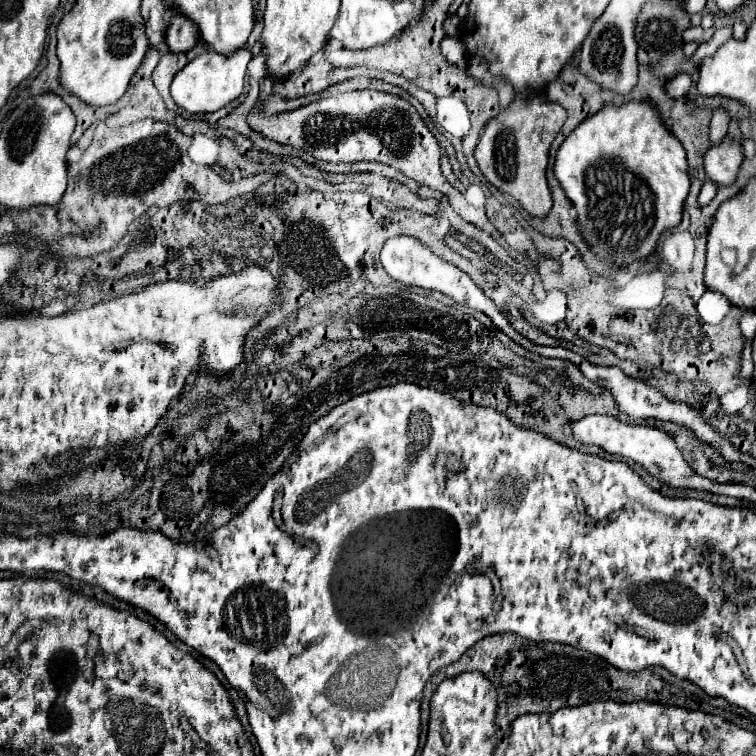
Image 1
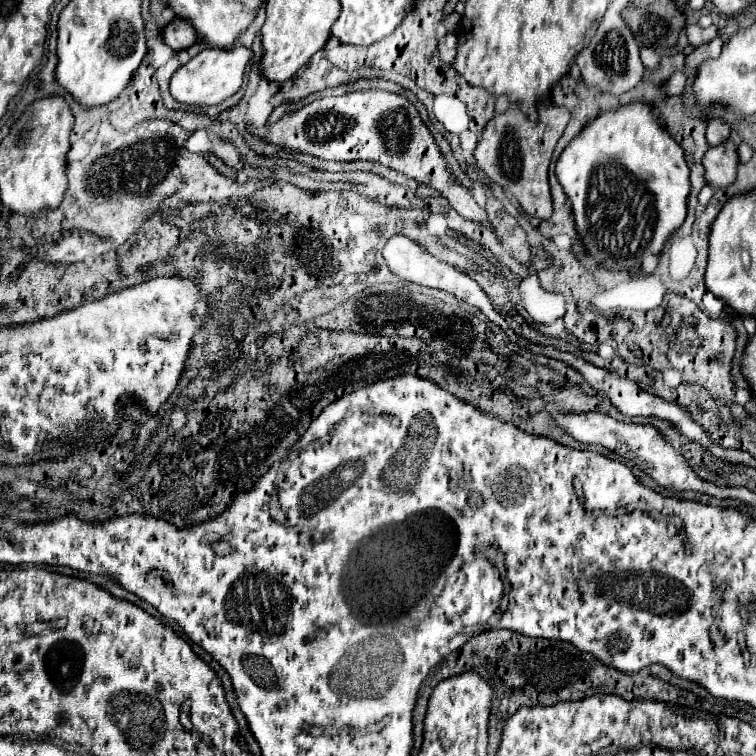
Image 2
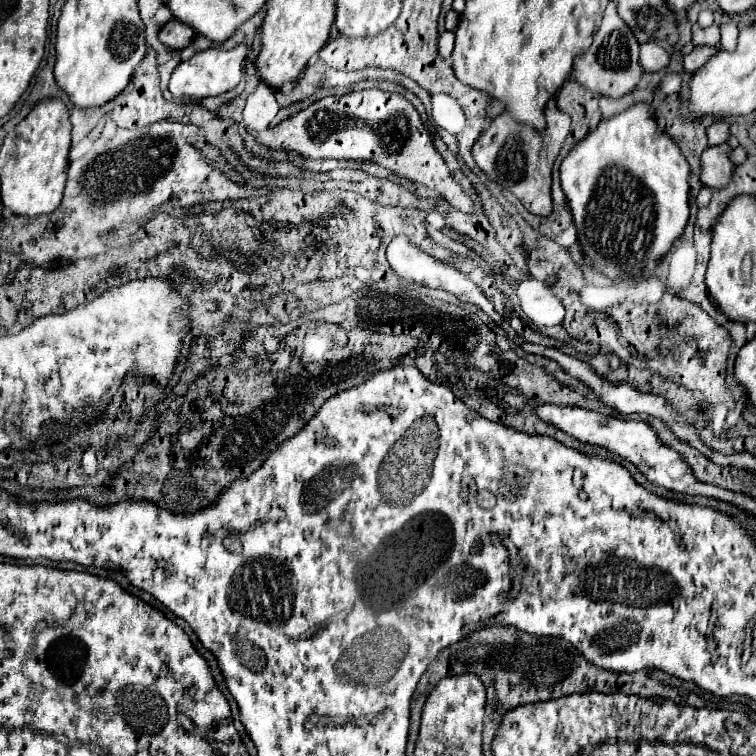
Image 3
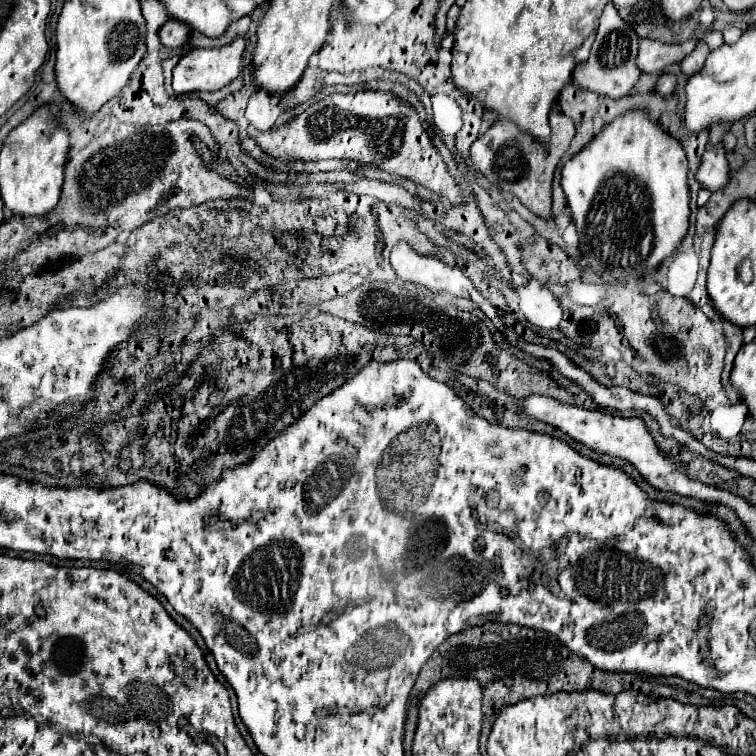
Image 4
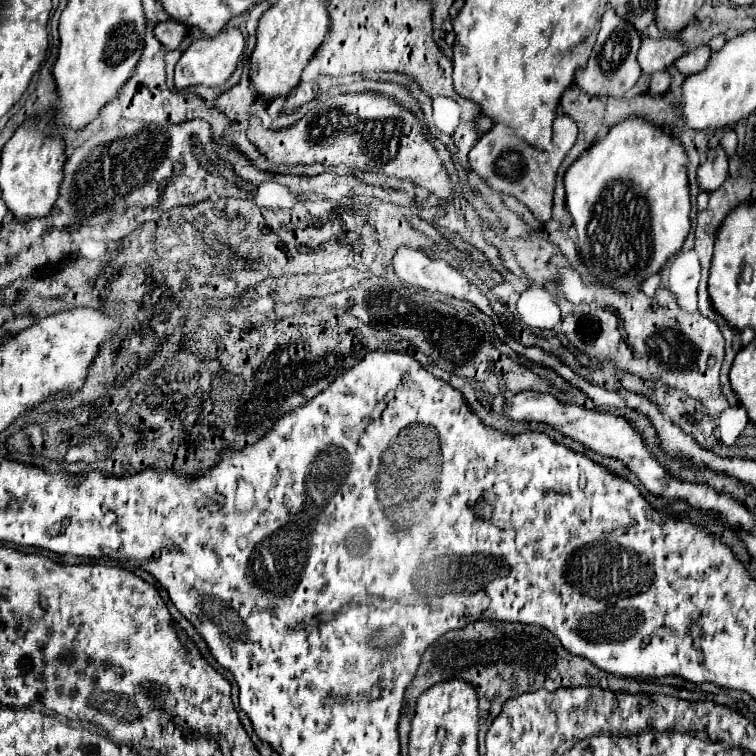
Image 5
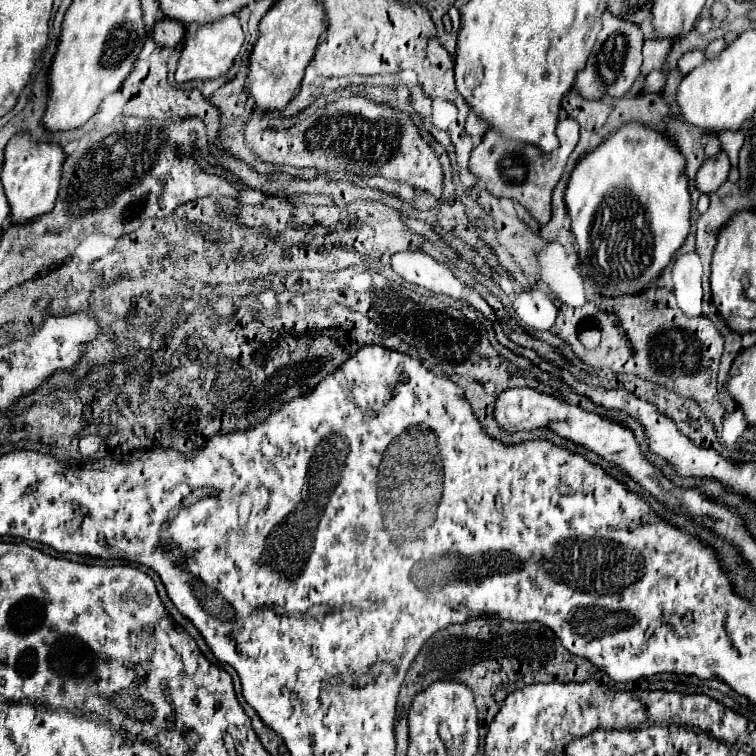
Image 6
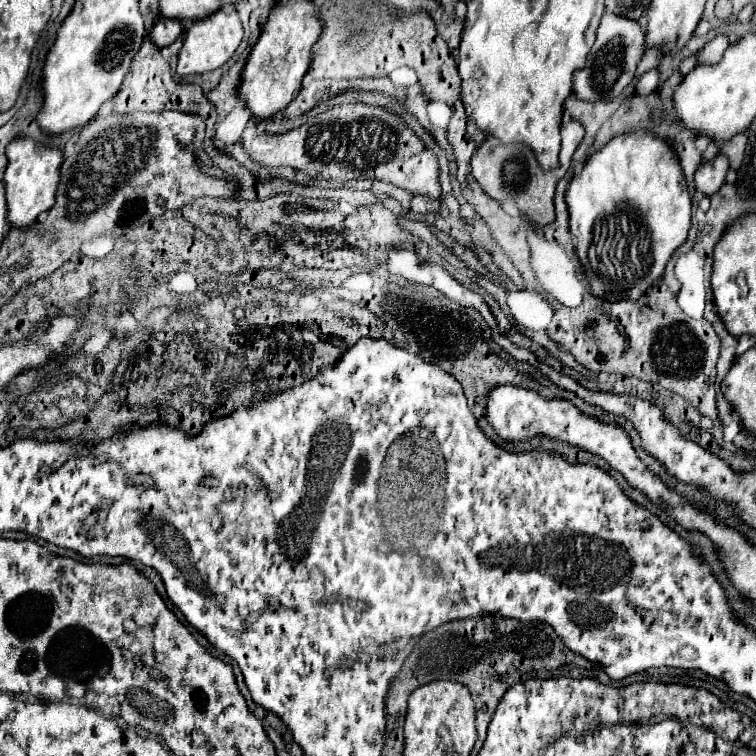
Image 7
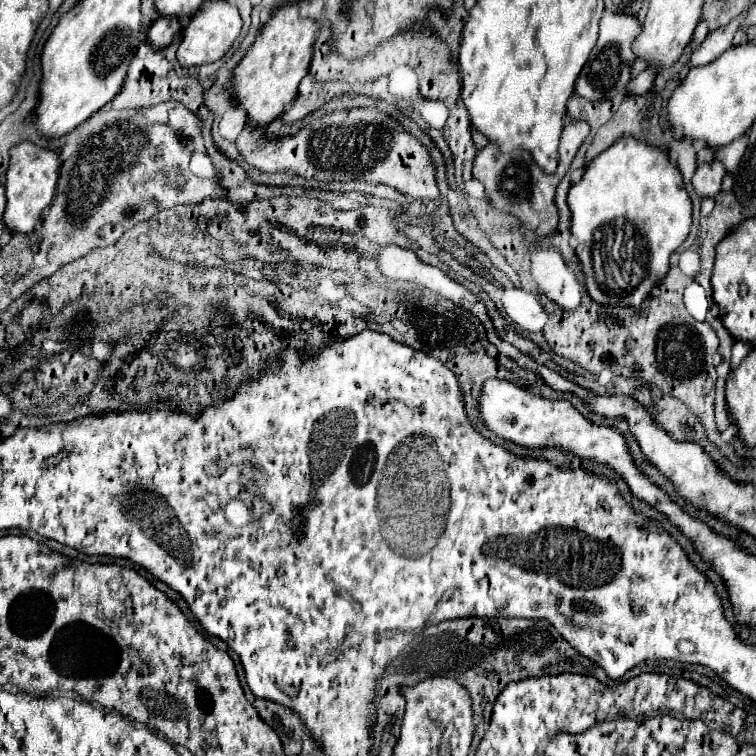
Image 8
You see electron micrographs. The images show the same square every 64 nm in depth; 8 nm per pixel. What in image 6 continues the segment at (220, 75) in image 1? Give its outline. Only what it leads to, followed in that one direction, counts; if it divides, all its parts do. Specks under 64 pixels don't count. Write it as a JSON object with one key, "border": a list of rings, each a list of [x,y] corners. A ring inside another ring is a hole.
{"border":[[[224,16],[222,20],[214,20],[212,24],[200,26],[184,44],[182,56],[176,70],[176,82],[188,82],[188,80],[208,80],[216,78],[220,74],[226,74],[232,66],[236,54],[240,52],[244,44],[244,32],[240,26],[238,16]]]}

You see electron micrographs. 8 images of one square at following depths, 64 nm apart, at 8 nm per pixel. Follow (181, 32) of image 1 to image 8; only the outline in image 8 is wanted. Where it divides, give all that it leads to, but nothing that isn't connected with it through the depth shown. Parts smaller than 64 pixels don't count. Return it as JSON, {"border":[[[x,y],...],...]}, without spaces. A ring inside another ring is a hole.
{"border":[[[160,16],[156,22],[152,22],[148,34],[146,34],[146,40],[148,44],[152,44],[152,48],[156,50],[162,50],[166,48],[174,36],[180,32],[180,22],[178,18],[172,18],[172,16]]]}

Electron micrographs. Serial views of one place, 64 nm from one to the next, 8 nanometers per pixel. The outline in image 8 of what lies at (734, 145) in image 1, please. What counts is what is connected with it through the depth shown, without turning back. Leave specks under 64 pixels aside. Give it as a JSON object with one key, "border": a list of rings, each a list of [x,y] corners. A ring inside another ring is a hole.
{"border":[[[718,160],[708,162],[708,164],[700,164],[692,176],[694,192],[700,198],[714,198],[720,192],[720,184],[722,184],[724,174],[726,174],[724,166]]]}

